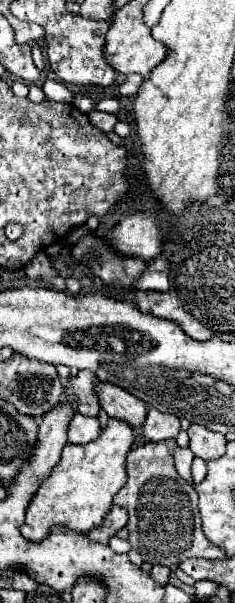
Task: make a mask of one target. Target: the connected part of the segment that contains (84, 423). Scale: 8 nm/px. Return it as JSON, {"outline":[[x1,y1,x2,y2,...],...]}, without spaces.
{"outline":[[74,413,68,425,68,443,90,443,100,435,100,423,96,417,82,417,80,413]]}

